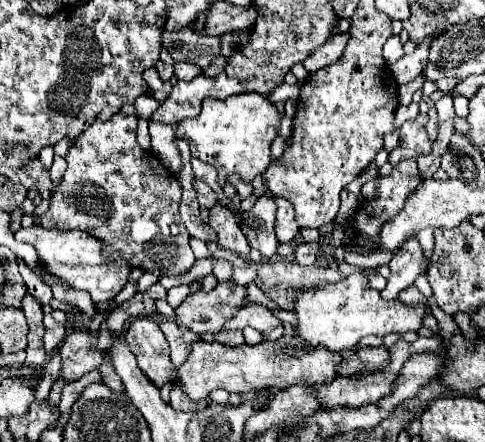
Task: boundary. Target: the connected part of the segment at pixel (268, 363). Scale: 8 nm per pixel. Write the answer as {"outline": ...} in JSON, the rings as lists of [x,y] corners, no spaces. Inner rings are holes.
{"outline":[[[286,325],[284,337],[278,341],[262,341],[256,347],[240,345],[226,347],[220,343],[204,343],[194,341],[194,347],[188,355],[188,361],[176,369],[176,377],[172,385],[180,385],[184,395],[192,401],[206,399],[214,389],[226,389],[228,393],[248,393],[250,389],[266,389],[266,387],[292,387],[292,385],[322,385],[330,383],[336,377],[336,367],[344,355],[332,353],[324,347],[304,351],[300,339],[296,339],[296,329]]]}

